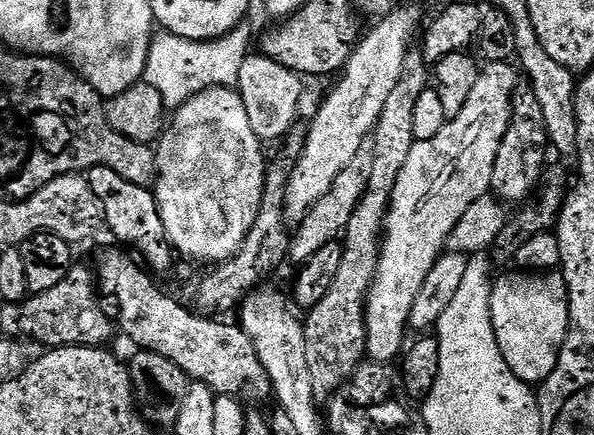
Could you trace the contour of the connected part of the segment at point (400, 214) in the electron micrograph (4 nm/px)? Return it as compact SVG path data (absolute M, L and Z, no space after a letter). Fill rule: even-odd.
M511 62L484 65L479 71L473 93L469 95L469 100L465 100L465 108L461 108L455 118L445 123L437 136L420 138L411 145L405 166L401 168L397 184L393 188L375 279L367 293L367 352L376 362L391 364L404 353L403 337L409 334L413 300L417 298L417 292L421 292L425 276L429 276L433 264L440 254L444 253L457 220L465 216L465 208L469 208L473 200L488 197L493 176L493 160L497 160L497 148L501 148L505 128L509 128L511 119L511 101L517 89L514 69L516 70L516 67Z

